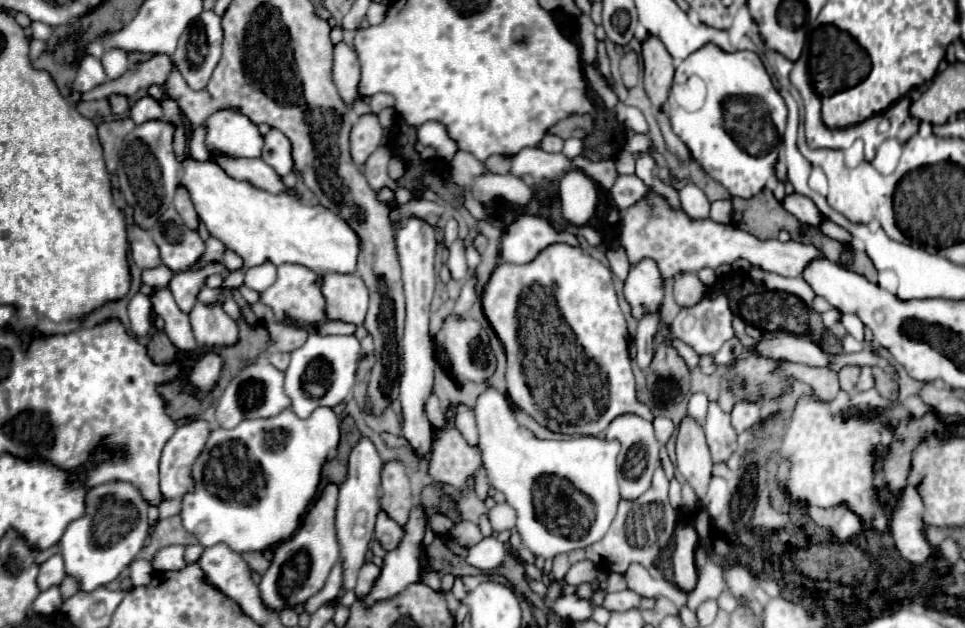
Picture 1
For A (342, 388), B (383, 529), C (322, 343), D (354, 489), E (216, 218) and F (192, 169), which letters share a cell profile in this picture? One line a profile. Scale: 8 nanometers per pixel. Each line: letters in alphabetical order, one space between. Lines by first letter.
A C
B
D
E F

